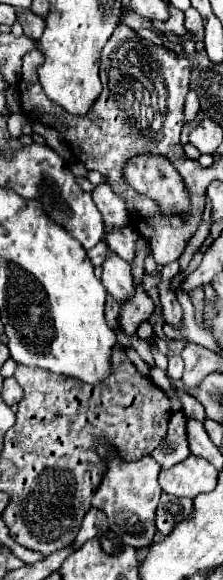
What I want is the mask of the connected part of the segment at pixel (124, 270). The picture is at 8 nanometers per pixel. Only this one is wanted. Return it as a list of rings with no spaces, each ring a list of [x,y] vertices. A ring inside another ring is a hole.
[[[108,251],[106,261],[102,263],[102,283],[106,287],[106,291],[120,303],[120,301],[128,301],[132,297],[132,273],[130,273],[130,265],[126,265],[126,261],[122,261],[114,251]]]

